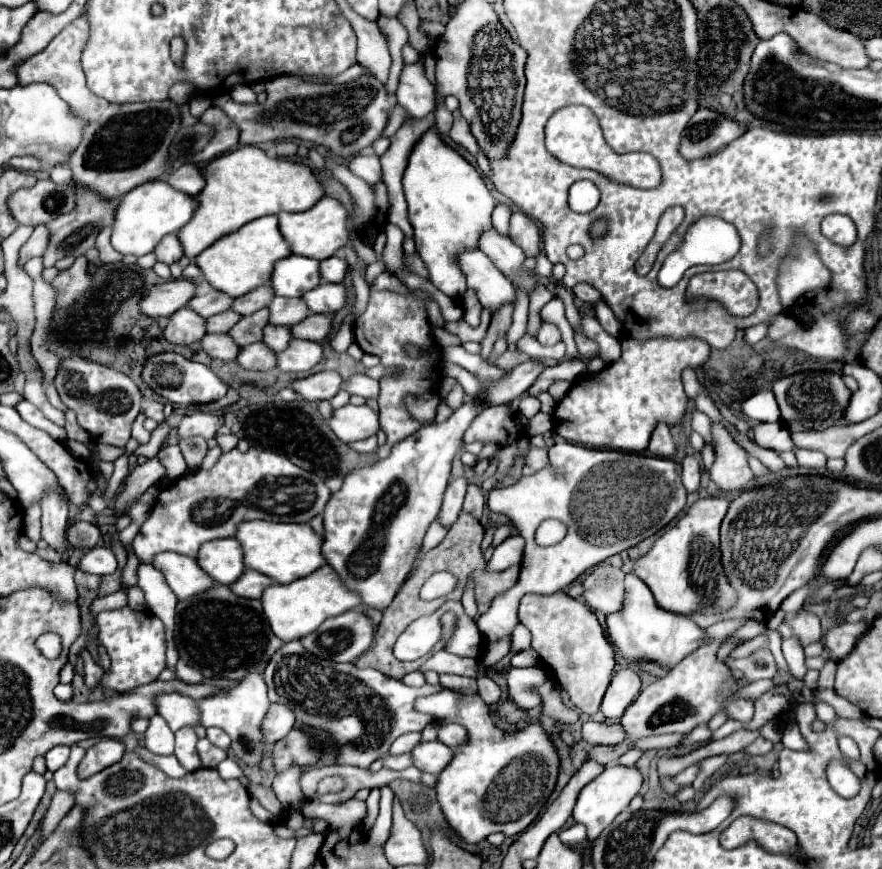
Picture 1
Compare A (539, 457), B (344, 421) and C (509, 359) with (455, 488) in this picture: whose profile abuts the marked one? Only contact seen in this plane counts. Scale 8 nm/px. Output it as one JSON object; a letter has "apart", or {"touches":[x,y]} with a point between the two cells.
{"A":"apart","B":"apart","C":"apart"}

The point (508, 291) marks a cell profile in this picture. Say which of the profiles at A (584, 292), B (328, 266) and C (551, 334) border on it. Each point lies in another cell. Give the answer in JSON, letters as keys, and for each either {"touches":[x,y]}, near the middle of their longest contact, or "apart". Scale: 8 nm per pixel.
{"A":"apart","B":"apart","C":"apart"}

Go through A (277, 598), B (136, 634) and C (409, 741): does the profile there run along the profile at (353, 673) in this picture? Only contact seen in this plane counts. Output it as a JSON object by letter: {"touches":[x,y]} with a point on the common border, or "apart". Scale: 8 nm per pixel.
{"A":{"touches":[292,639]},"B":"apart","C":{"touches":[401,735]}}

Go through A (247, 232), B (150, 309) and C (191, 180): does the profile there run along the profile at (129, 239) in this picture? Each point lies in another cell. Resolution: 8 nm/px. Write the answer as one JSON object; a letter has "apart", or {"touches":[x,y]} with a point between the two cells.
{"A":"apart","B":"apart","C":{"touches":[177,189]}}

